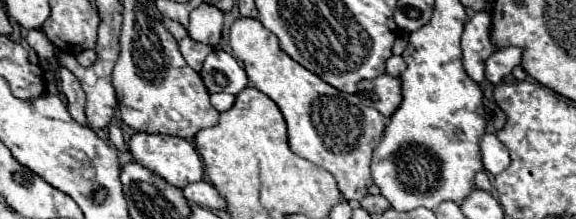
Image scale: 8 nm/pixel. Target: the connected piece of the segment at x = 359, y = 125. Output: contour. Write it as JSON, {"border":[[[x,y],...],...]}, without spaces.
{"border":[[[240,17],[232,25],[230,47],[234,57],[242,61],[250,83],[266,93],[282,111],[292,153],[326,169],[346,201],[362,201],[366,197],[366,187],[372,183],[370,161],[386,127],[384,115],[366,107],[356,95],[334,89],[318,75],[292,61],[280,51],[276,35],[264,29],[256,19]]]}

